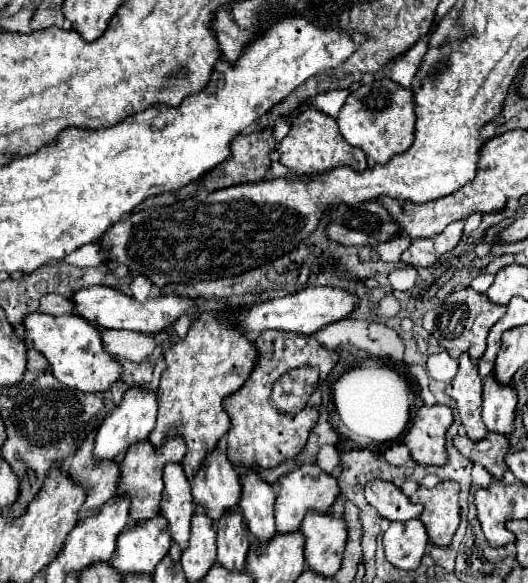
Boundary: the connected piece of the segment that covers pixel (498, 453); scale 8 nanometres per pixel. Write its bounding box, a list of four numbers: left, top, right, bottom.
[454,432,510,480]

